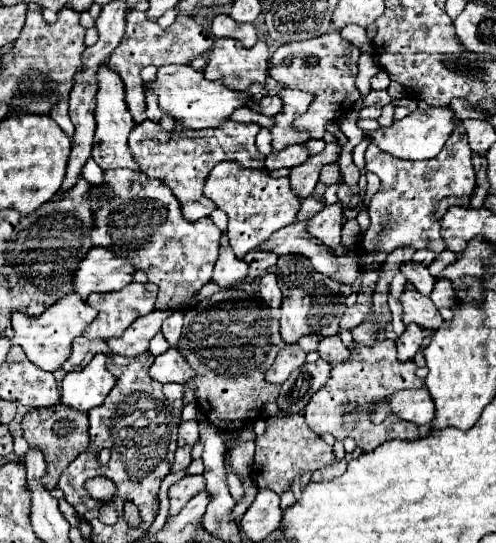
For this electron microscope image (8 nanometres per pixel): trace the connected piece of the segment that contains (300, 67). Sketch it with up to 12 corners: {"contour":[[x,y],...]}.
{"contour":[[338,30],[282,44],[268,72],[314,94],[294,130],[322,138],[360,96]]}

